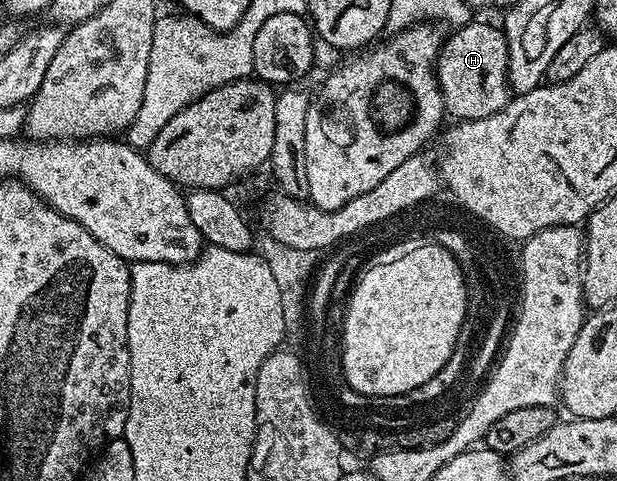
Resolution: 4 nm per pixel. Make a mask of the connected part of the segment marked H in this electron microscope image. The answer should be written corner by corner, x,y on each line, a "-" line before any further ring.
471,19
465,25
456,26
453,33
444,38
441,54
437,57
437,82
443,95
445,112
457,121
470,121
471,119
487,119
487,115
495,115
511,100
509,88
509,52
504,28
488,25
485,21

